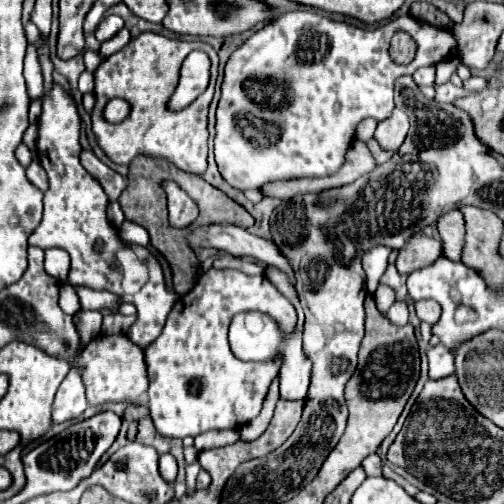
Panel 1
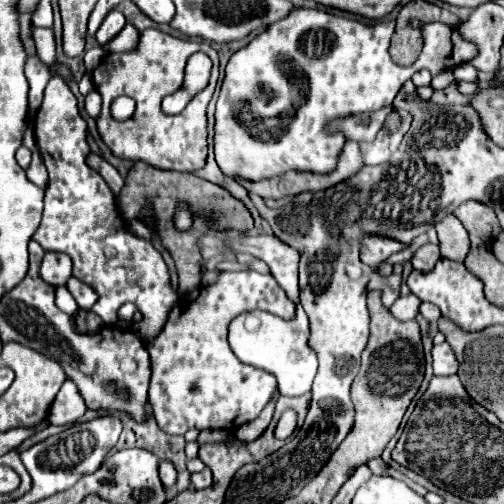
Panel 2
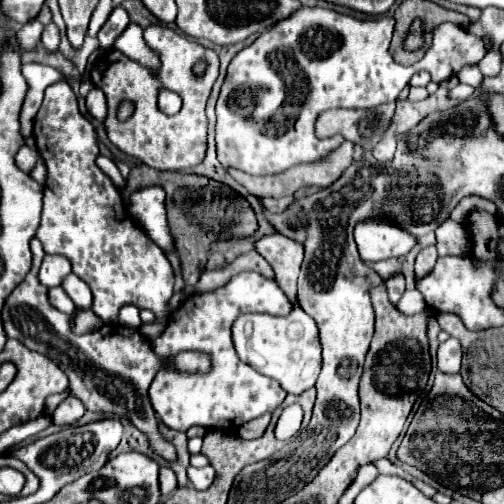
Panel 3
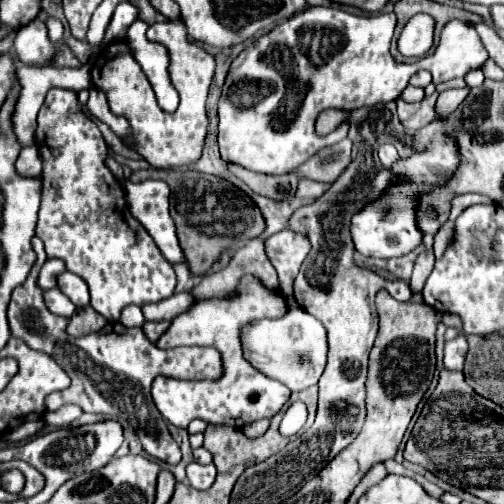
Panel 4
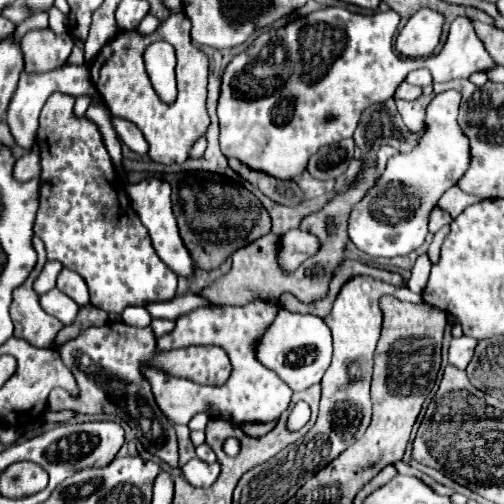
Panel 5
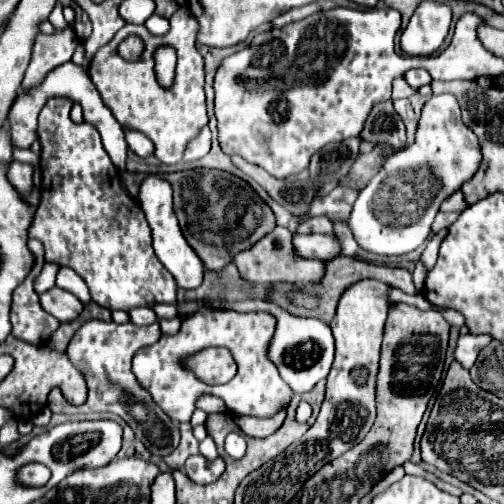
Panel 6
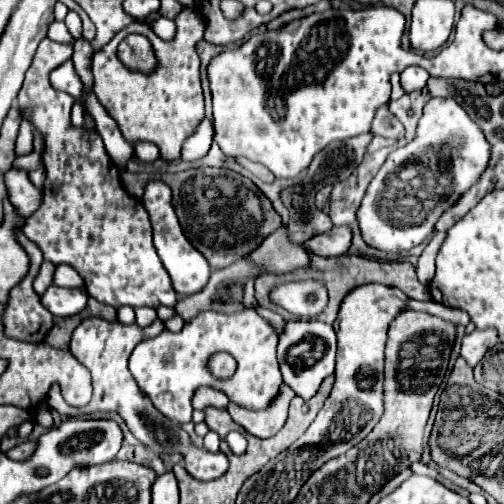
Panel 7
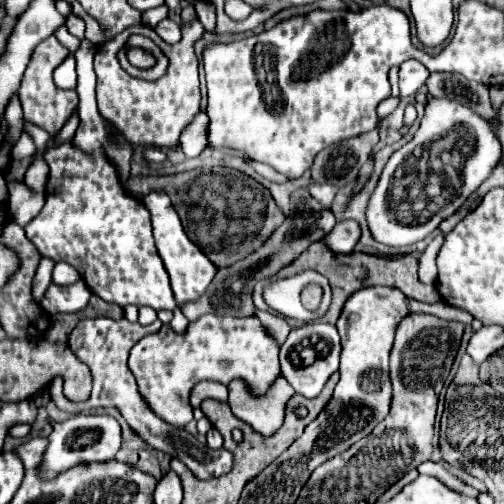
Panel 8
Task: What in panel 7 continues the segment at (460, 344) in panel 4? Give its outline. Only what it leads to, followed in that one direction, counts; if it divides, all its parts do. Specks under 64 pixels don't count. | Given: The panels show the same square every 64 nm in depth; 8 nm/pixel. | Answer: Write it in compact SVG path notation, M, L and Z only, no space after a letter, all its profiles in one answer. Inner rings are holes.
M486 328L486 330L474 330L472 334L466 334L464 336L464 342L462 342L462 358L466 358L466 362L470 366L476 366L484 354L494 348L496 344L500 344L500 338L498 338L498 332L494 328Z

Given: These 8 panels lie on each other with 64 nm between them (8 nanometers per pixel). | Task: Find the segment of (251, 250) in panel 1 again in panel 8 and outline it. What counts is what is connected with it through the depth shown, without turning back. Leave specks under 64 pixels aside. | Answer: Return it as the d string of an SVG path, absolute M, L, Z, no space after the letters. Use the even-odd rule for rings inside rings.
M342 220L334 226L330 234L324 236L324 242L334 250L334 252L352 252L354 246L358 244L362 236L360 224L356 220Z

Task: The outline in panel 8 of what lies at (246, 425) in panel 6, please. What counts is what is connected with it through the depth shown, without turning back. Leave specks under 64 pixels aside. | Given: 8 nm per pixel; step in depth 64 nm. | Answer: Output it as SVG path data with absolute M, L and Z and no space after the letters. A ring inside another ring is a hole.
M280 374L276 378L276 384L272 384L272 388L264 396L252 396L244 380L232 380L232 384L228 384L228 392L232 412L238 418L246 420L262 436L270 436L282 426L284 406L294 394L294 388Z

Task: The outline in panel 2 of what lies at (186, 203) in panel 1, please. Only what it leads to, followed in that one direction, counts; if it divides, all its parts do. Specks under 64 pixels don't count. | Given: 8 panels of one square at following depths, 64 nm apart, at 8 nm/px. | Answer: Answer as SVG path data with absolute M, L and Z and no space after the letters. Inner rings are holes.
M180 206L178 212L176 212L176 220L174 222L176 222L176 226L180 230L188 230L192 226L192 214L190 214L190 210L186 210L184 206Z

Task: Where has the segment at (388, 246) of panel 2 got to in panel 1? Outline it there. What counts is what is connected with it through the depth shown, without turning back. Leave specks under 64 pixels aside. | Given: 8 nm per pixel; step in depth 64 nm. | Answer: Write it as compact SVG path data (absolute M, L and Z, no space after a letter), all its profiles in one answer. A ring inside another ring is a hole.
M376 246L376 248L370 248L370 250L362 256L362 266L364 266L366 276L368 276L366 288L368 288L370 294L374 294L374 290L376 290L376 286L378 286L378 280L380 280L380 276L382 276L384 270L386 270L390 252L392 252L392 248Z

